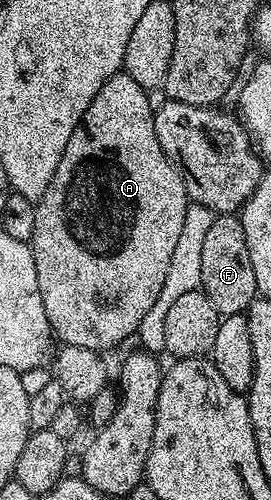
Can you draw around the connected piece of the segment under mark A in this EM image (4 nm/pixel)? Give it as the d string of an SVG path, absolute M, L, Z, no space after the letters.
M125 70L116 74L104 85L100 85L100 93L92 97L92 105L84 113L82 120L76 125L72 137L68 137L68 145L60 157L60 165L56 165L56 173L52 173L52 181L48 181L48 189L36 200L34 209L34 234L32 250L36 265L36 281L40 285L40 297L44 305L46 320L50 322L51 332L62 338L65 345L80 345L84 349L92 349L106 353L109 347L122 343L138 330L140 321L148 314L148 309L160 297L160 289L164 285L164 277L168 274L168 265L172 262L172 252L176 249L176 240L180 237L180 229L184 227L184 213L188 206L184 181L180 173L168 161L168 157L160 149L160 141L156 141L154 128L155 108L150 106L147 88L142 87Z

